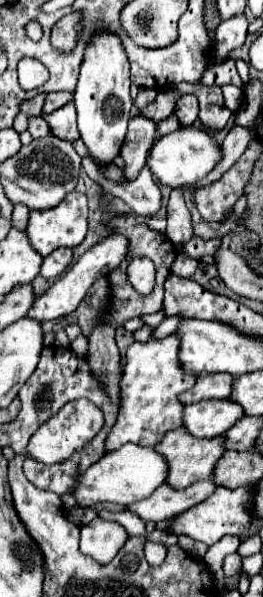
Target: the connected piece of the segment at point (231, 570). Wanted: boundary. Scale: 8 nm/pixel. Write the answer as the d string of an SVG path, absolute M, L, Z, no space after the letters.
M240 553L226 555L226 559L224 559L224 577L232 579L232 577L238 577L240 573L242 573L242 557L240 557Z

